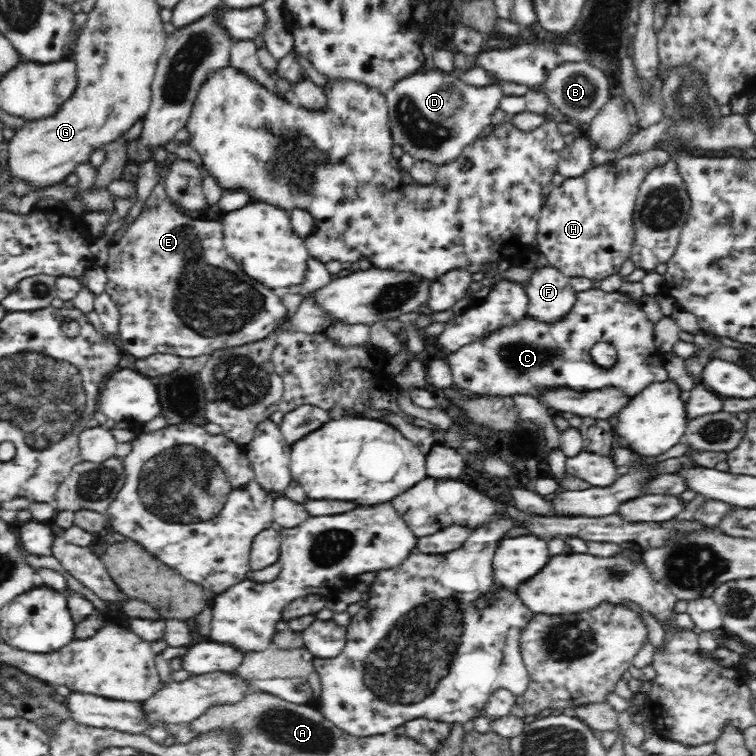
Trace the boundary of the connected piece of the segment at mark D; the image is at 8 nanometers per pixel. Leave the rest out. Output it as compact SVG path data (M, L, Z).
M427 72L414 74L407 80L396 84L385 95L387 106L387 125L394 146L400 146L402 152L410 154L415 162L431 162L438 166L458 160L470 144L482 136L484 128L491 124L492 114L503 94L497 84L475 87L460 82L447 72Z

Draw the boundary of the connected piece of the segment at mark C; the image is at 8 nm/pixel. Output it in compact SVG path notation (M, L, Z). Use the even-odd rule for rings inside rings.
M598 288L577 292L575 297L572 308L556 320L546 322L524 314L518 320L488 331L458 350L449 352L447 359L454 373L455 386L476 394L529 396L540 401L545 398L546 392L561 391L562 388L584 392L615 386L634 396L649 384L669 380L663 367L663 353L655 343L655 324L642 306L634 304L628 295L604 292ZM598 342L608 342L616 349L616 362L609 368L596 364L590 355L590 349Z

